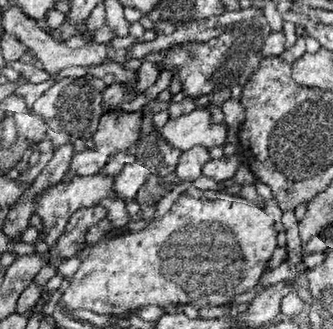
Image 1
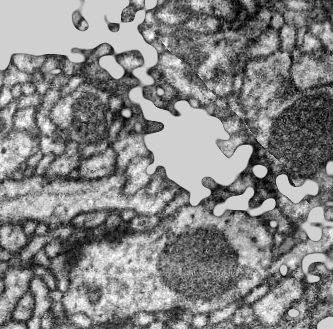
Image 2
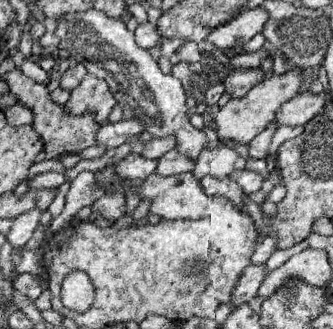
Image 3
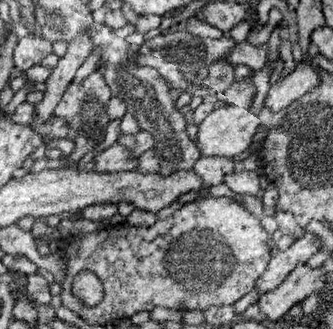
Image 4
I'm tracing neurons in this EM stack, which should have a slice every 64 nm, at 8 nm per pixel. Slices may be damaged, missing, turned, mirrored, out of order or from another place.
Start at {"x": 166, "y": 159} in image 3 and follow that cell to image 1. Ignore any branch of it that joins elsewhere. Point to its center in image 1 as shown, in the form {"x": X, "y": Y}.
{"x": 133, "y": 176}

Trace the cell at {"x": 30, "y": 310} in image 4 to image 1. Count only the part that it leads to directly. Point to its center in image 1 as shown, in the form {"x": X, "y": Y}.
{"x": 28, "y": 300}

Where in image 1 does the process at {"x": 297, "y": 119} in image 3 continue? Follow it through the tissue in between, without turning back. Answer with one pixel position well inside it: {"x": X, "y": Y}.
{"x": 329, "y": 71}

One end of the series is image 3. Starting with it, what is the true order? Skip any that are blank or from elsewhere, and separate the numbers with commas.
3, 4, 2, 1

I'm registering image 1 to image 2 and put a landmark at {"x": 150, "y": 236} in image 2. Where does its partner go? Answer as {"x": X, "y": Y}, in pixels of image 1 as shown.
{"x": 151, "y": 232}

